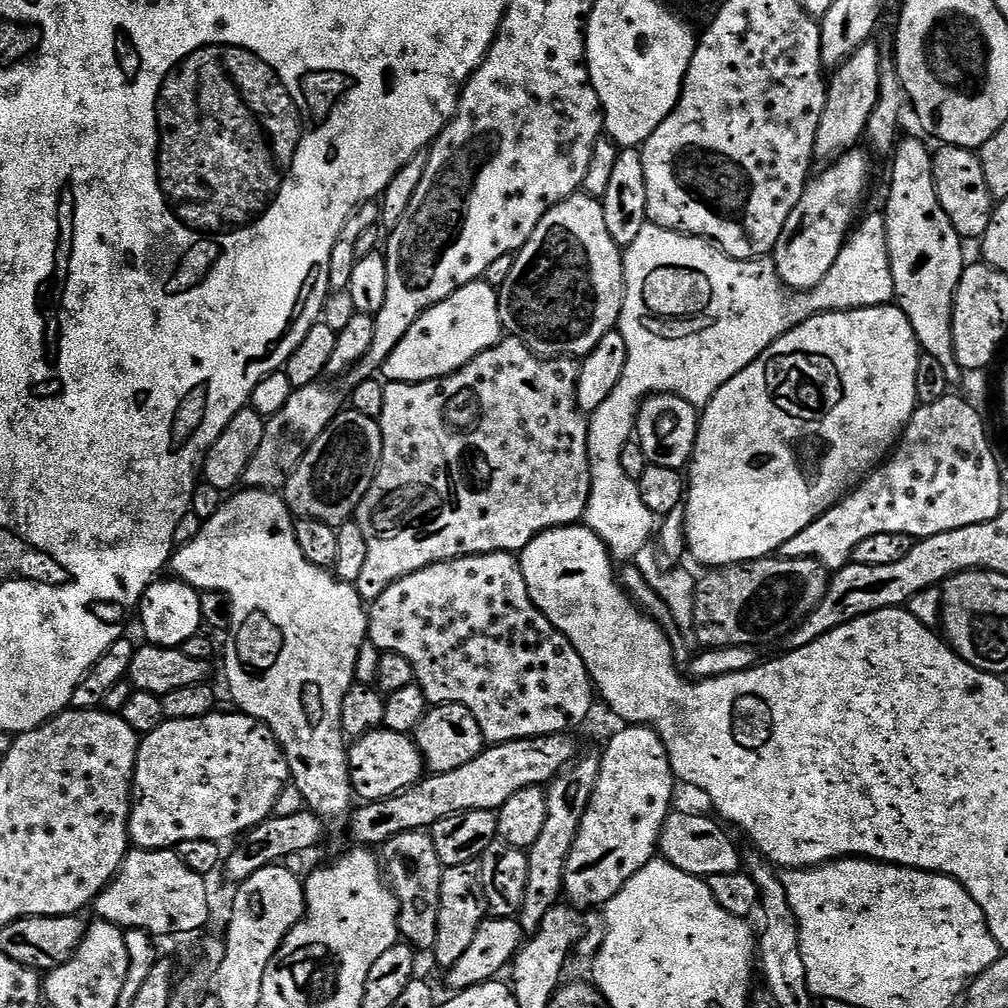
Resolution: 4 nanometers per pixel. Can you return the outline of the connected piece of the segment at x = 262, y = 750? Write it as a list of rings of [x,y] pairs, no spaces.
[[[239,711],[234,714],[210,713],[202,718],[186,718],[185,720],[165,720],[158,730],[143,737],[140,742],[140,749],[136,755],[136,773],[132,779],[134,795],[132,797],[132,813],[128,816],[128,839],[137,848],[166,848],[175,849],[176,845],[182,842],[190,842],[194,838],[203,840],[215,840],[225,842],[231,836],[243,837],[251,828],[256,828],[262,821],[273,815],[276,802],[282,790],[290,783],[288,770],[288,759],[282,750],[282,746],[274,738],[272,729],[265,726],[260,720],[252,716],[245,716]]]

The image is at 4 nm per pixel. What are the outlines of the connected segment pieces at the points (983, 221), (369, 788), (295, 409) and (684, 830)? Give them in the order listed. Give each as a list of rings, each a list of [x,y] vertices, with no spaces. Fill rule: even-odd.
[[[940,146],[937,149],[932,158],[932,173],[938,202],[942,202],[946,218],[950,218],[954,230],[961,238],[965,241],[979,241],[986,234],[986,226],[990,226],[994,207],[990,186],[986,186],[986,174],[982,174],[980,157],[970,148]]]
[[[382,727],[351,741],[348,750],[348,773],[352,779],[353,793],[361,801],[385,800],[405,792],[411,784],[418,783],[425,772],[424,760],[416,748],[415,739],[409,734],[398,734]]]
[[[324,382],[293,390],[290,394],[290,402],[286,402],[286,406],[278,410],[278,414],[267,417],[262,434],[262,446],[258,446],[258,454],[254,454],[250,466],[246,466],[243,487],[283,489],[290,477],[295,474],[306,450],[314,446],[322,430],[330,426],[330,422],[340,411],[342,404],[339,394],[334,389],[327,388]]]
[[[673,811],[664,820],[660,831],[659,855],[678,866],[678,870],[686,870],[686,874],[691,876],[707,878],[714,874],[737,871],[741,867],[742,856],[739,851],[736,853],[736,848],[728,837],[729,829],[719,819],[709,816],[699,816],[696,812]]]

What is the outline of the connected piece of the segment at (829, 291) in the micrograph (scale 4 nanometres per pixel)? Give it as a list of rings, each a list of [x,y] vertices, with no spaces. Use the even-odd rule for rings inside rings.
[[[880,210],[870,212],[859,221],[858,227],[849,236],[848,242],[838,254],[834,266],[830,266],[830,274],[826,274],[826,278],[822,278],[822,282],[818,282],[818,286],[814,286],[809,292],[793,292],[785,288],[780,280],[776,265],[772,263],[771,259],[733,260],[731,256],[727,256],[715,244],[707,240],[702,240],[698,236],[690,236],[682,232],[671,232],[669,228],[659,228],[658,225],[651,222],[645,224],[642,234],[638,234],[638,238],[634,238],[634,242],[629,248],[623,249],[624,301],[622,302],[622,314],[620,315],[618,331],[622,334],[622,338],[626,338],[628,357],[626,358],[626,370],[622,370],[622,378],[618,378],[618,386],[614,386],[614,391],[610,394],[610,398],[606,398],[606,402],[602,402],[602,406],[598,406],[598,410],[594,410],[588,416],[590,498],[588,499],[588,505],[584,511],[583,518],[583,523],[588,529],[594,534],[598,534],[598,538],[602,538],[602,542],[608,547],[608,553],[612,555],[613,561],[632,562],[635,555],[638,554],[638,550],[649,544],[653,539],[654,533],[658,528],[657,517],[653,516],[651,510],[646,506],[646,502],[642,502],[639,483],[631,480],[626,474],[626,470],[622,470],[622,446],[626,446],[633,439],[636,430],[636,416],[640,413],[640,405],[644,403],[647,397],[658,392],[669,392],[686,402],[690,402],[698,410],[702,410],[714,398],[714,394],[718,394],[718,390],[722,386],[726,386],[726,382],[730,382],[730,378],[734,378],[734,374],[746,370],[746,366],[750,366],[750,362],[757,360],[778,337],[789,332],[794,326],[801,324],[803,320],[809,320],[809,318],[816,316],[819,312],[849,312],[855,308],[873,308],[883,304],[892,304],[895,301],[894,274],[890,270],[890,254],[886,246],[884,214]]]

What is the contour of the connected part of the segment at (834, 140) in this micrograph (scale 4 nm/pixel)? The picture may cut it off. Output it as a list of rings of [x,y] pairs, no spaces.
[[[875,43],[863,44],[849,60],[831,73],[827,81],[828,97],[822,110],[822,122],[818,122],[818,134],[814,138],[814,160],[817,165],[827,166],[843,152],[851,152],[867,133],[870,114],[880,97],[880,52]]]

